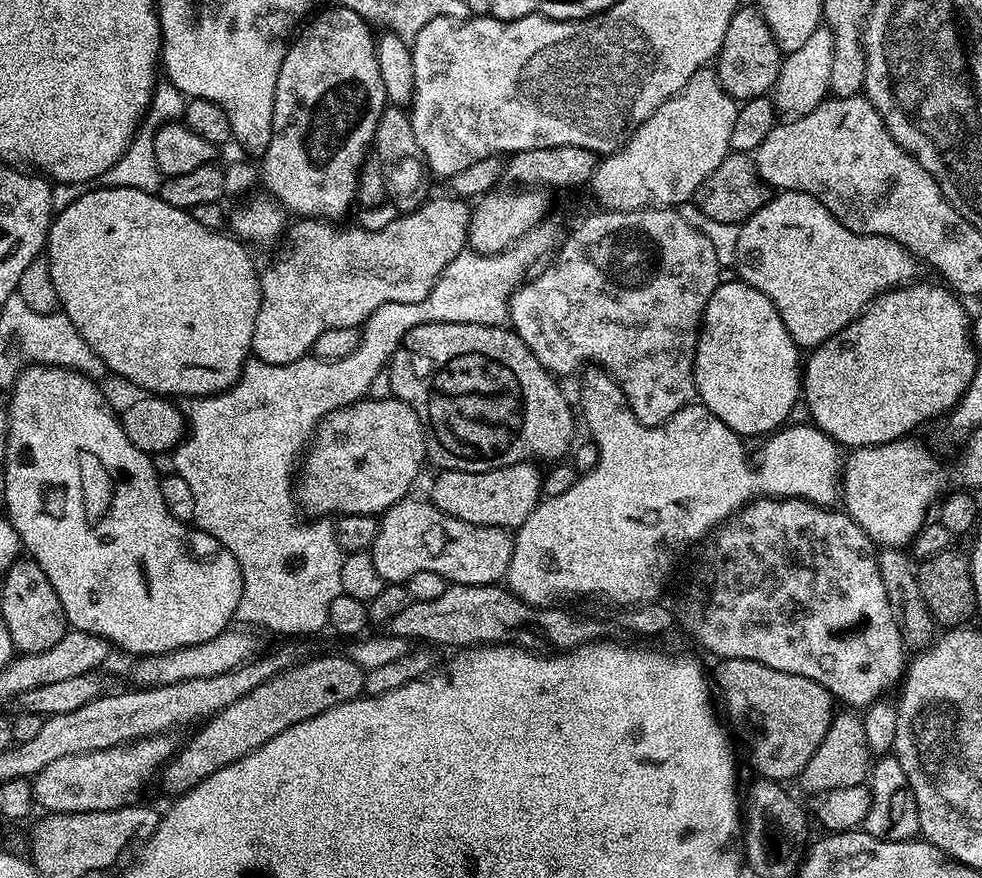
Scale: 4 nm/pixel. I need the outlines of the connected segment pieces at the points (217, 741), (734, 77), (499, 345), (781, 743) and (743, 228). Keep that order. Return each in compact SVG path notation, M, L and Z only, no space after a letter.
M348 654L342 656L318 656L314 660L305 659L295 668L287 668L274 678L262 682L246 698L238 698L230 706L216 713L207 722L195 729L184 749L177 751L164 765L158 776L161 784L172 798L179 798L189 792L195 784L200 784L210 774L222 766L238 762L246 754L261 748L270 738L290 730L306 718L314 718L342 702L359 700L364 692L366 672Z
M741 6L730 18L730 26L726 30L726 38L722 42L714 67L716 77L720 79L724 89L736 101L743 102L769 95L775 89L781 59L780 47L776 45L774 34L770 34L770 26L766 26L760 16L759 8Z
M434 322L414 326L414 330L404 335L404 340L387 365L386 377L392 387L391 395L406 402L416 412L424 412L424 408L428 408L428 372L432 372L436 364L444 364L444 360L448 360L456 348L484 348L484 352L492 352L496 360L504 360L504 364L512 364L512 368L520 372L520 384L524 384L524 400L528 400L528 424L524 424L524 436L520 436L520 444L516 444L516 448L504 456L504 460L513 460L515 464L541 462L540 460L556 462L569 455L577 439L572 408L568 405L563 390L555 384L557 381L553 373L544 368L542 362L538 362L526 342L522 342L522 338L518 338L511 327L487 322Z
M734 658L721 659L717 664L714 688L719 703L724 703L723 715L732 719L737 734L749 748L748 760L755 775L777 782L795 781L826 738L834 715L832 693L825 685L802 678L802 674L774 670L762 662Z
M784 190L740 225L734 272L774 302L792 341L801 349L811 350L858 319L877 296L913 283L917 279L916 267L916 257L898 242L885 236L859 236L810 194Z

